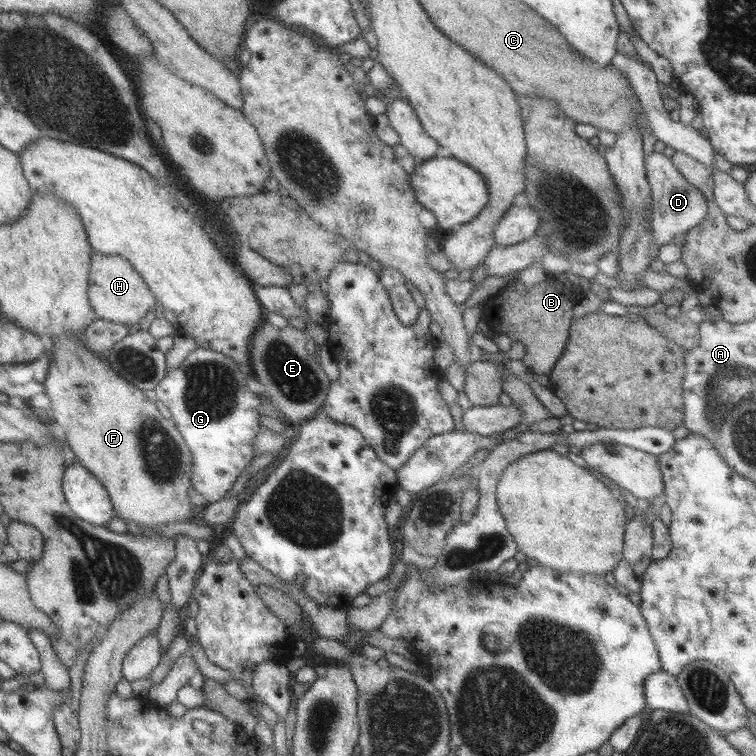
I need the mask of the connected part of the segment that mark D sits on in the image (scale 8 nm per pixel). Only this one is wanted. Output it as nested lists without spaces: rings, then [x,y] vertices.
[[[653,152],[645,156],[645,169],[653,198],[653,241],[651,242],[651,257],[649,258],[652,262],[654,259],[658,259],[658,250],[661,246],[673,242],[676,234],[686,233],[705,217],[708,212],[708,201],[704,193],[690,184],[680,174],[673,160],[667,158],[664,153]]]

